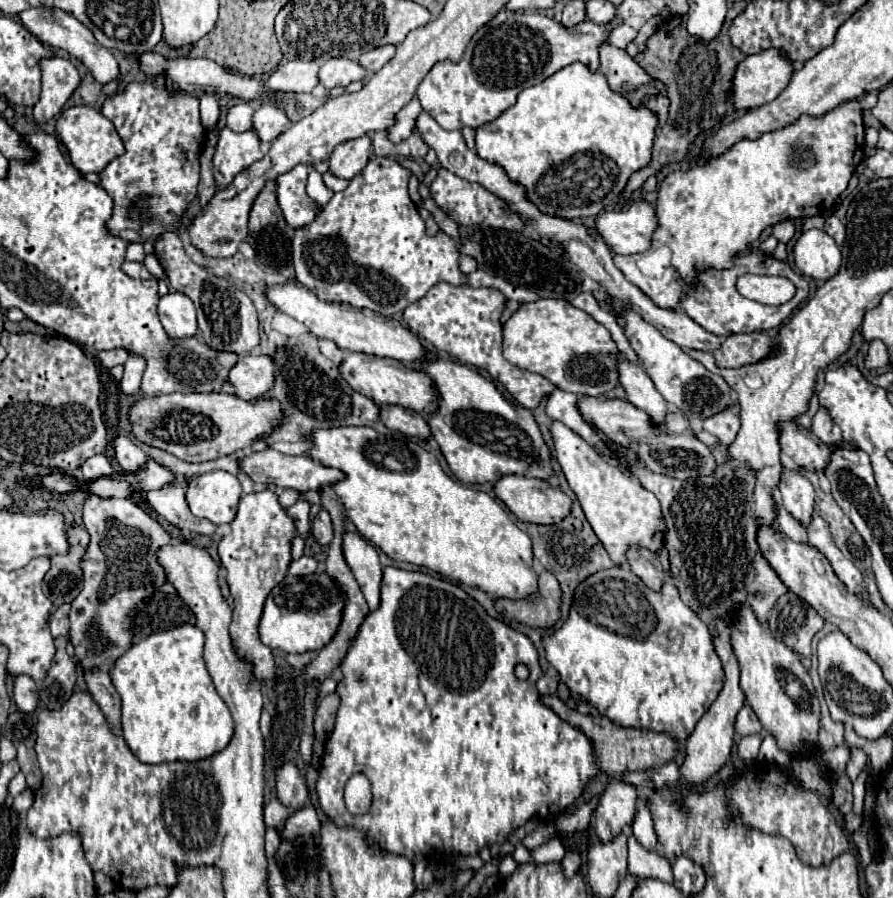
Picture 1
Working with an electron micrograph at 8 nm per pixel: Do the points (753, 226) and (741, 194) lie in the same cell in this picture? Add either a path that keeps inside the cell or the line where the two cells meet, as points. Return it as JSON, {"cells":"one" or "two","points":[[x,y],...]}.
{"cells":"one","points":[[755,212]]}

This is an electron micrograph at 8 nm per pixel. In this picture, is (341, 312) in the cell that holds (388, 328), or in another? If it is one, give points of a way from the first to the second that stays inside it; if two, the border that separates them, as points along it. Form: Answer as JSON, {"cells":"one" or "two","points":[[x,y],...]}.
{"cells":"one","points":[[364,321]]}

